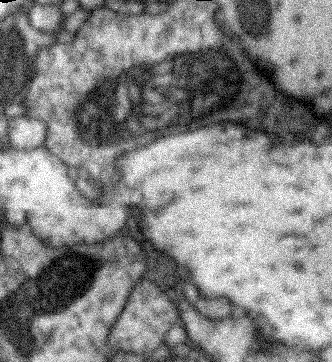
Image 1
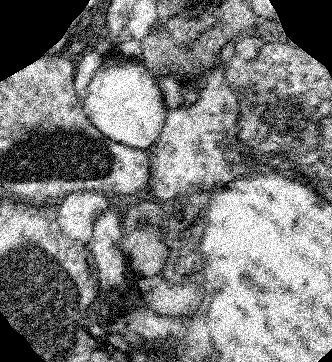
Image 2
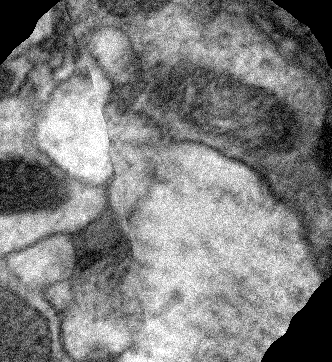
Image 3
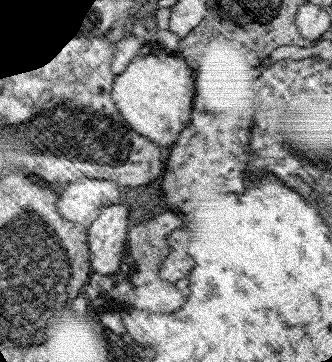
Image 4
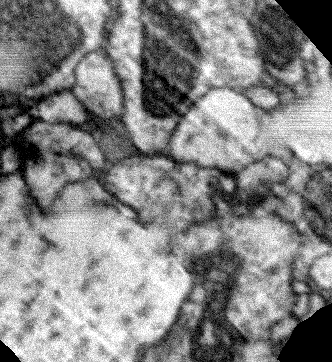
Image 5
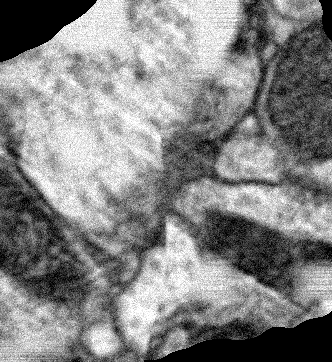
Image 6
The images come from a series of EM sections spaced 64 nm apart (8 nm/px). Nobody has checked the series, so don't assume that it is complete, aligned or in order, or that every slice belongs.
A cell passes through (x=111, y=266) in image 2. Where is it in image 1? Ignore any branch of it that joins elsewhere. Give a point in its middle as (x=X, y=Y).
(x=176, y=335)

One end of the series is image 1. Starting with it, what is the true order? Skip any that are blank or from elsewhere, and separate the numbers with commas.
1, 6, 3, 5, 4, 2

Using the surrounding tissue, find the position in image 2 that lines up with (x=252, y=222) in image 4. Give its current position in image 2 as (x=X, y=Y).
(x=244, y=206)

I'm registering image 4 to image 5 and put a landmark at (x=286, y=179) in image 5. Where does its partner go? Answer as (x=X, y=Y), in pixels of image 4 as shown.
(x=211, y=37)

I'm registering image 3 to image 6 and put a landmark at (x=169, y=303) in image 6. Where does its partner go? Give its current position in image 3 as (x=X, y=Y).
(x=59, y=101)

